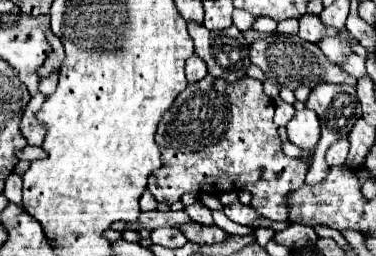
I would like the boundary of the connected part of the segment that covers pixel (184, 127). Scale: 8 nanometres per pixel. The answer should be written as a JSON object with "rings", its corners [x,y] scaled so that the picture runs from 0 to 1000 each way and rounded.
{"rings":[[[545,293],[535,316],[524,316],[513,332],[497,332],[497,348],[471,371],[471,387],[460,395],[460,418],[449,418],[449,434],[439,434],[439,449],[428,457],[428,480],[418,488],[412,543],[418,543],[418,566],[423,566],[423,590],[428,590],[428,637],[434,645],[428,645],[428,660],[418,660],[412,676],[396,684],[396,746],[407,754],[407,770],[423,793],[460,801],[492,754],[556,754],[556,762],[588,770],[593,754],[609,754],[620,738],[662,738],[668,762],[673,762],[668,809],[689,840],[699,840],[710,855],[726,855],[726,863],[769,863],[769,809],[758,809],[758,762],[769,762],[769,746],[785,746],[790,730],[806,723],[811,684],[816,684],[816,652],[790,613],[763,613],[753,598],[747,543],[737,527],[737,488],[726,480],[726,395],[699,363],[699,324],[694,316],[668,309],[668,301],[652,301],[652,309],[630,309],[630,324],[598,324],[598,309],[566,309],[566,293]]]}

